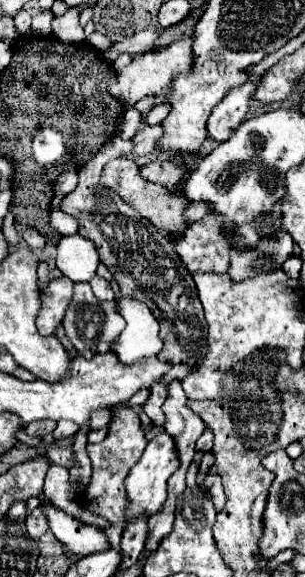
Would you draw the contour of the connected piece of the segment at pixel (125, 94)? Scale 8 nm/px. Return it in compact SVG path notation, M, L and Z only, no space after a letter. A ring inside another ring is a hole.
M186 37L182 41L172 43L166 49L148 51L142 57L134 57L132 63L128 67L124 67L122 71L118 71L116 79L112 83L108 83L108 93L122 103L134 105L144 95L164 93L178 73L190 73L190 71L192 71L192 39Z

